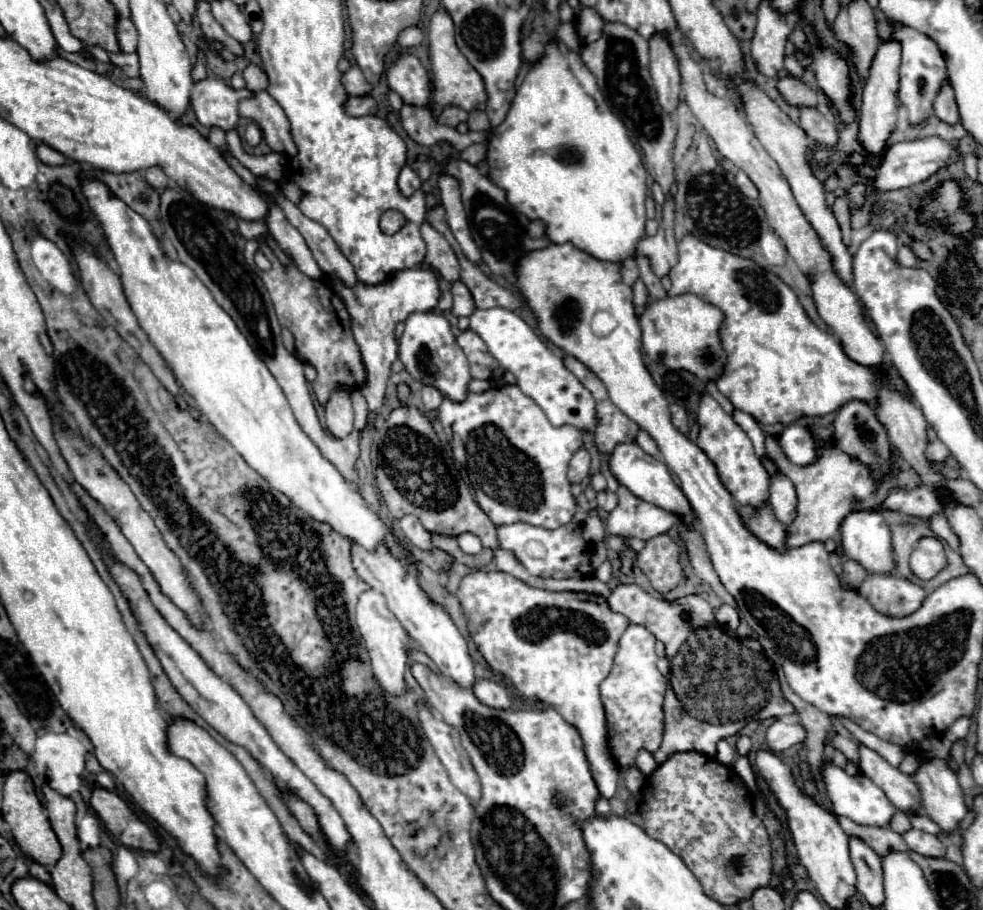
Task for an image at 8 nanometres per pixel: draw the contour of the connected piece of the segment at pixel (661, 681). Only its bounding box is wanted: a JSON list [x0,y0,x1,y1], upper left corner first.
[600,625,666,767]

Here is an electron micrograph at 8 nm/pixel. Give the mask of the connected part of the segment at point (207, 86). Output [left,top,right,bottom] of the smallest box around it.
[192,79,242,131]

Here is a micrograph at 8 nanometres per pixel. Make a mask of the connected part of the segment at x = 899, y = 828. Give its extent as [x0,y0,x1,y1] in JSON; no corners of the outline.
[890,811,912,833]

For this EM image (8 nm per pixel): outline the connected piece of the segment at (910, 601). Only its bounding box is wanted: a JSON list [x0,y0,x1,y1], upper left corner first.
[858,575,926,617]

